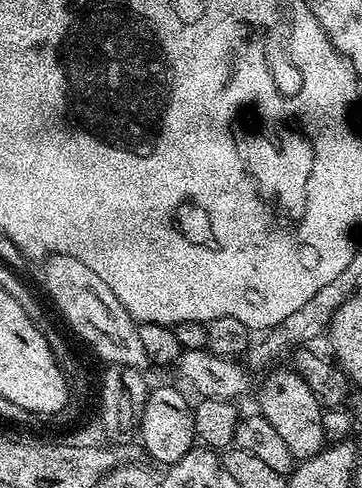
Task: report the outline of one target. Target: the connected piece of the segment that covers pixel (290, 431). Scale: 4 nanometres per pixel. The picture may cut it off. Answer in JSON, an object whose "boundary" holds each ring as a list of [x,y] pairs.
{"boundary":[[[271,368],[263,376],[267,377],[263,379],[262,390],[258,393],[257,408],[262,417],[268,419],[268,423],[272,423],[272,427],[284,438],[288,451],[292,451],[294,458],[303,462],[322,452],[327,444],[326,432],[322,426],[324,406],[312,387],[308,387],[308,383],[304,383],[304,379],[293,368],[278,368]]]}

